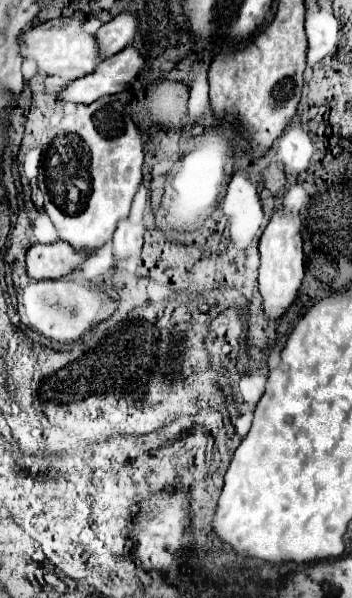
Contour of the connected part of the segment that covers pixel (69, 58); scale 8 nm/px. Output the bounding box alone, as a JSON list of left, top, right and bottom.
[19,18,101,80]

